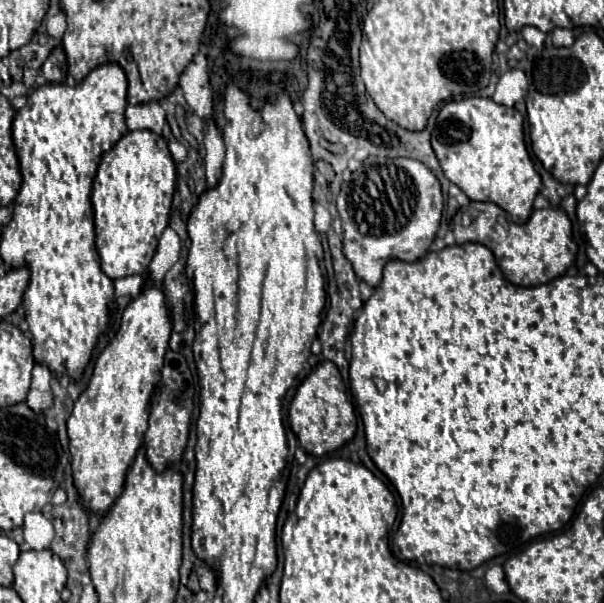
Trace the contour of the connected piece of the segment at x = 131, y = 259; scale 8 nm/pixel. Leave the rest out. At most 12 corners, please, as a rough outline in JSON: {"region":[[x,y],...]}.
{"region":[[167,141],[101,155],[93,215],[107,277],[145,275],[169,223]]}

